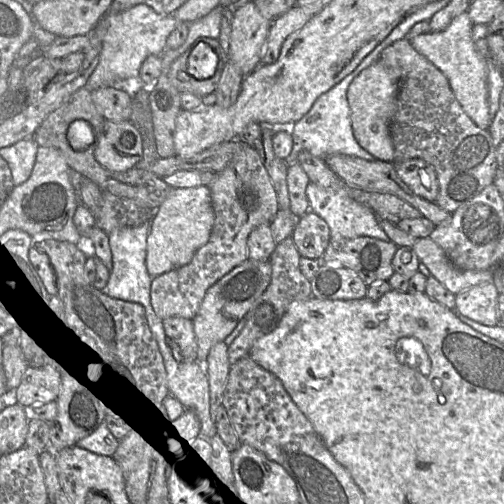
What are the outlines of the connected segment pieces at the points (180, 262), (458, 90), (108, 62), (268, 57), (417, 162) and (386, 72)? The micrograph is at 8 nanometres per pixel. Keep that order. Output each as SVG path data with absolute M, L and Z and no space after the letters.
M208 186L172 188L151 220L145 261L151 277L188 264L197 250L208 242L214 221L215 214Z
M465 11L456 16L445 30L420 34L412 38L410 43L446 76L457 101L470 119L478 127L489 129L488 67L472 39L473 26L468 12Z
M145 4L121 13L107 14L107 30L102 40L100 60L84 88L90 91L106 87L131 90L140 85L138 79L142 63L148 56L162 55L169 35L178 24L173 15L158 14Z
M298 5L272 21L267 41L263 50L261 64L273 64L280 55L285 40L294 32L303 28L312 18Z
M413 158L395 163L399 178L418 196L435 202L439 183L431 164L423 159Z
M375 62L356 76L347 90L352 130L356 141L375 159L389 163L395 163L389 126L397 110L399 86L400 70L388 69L379 62Z

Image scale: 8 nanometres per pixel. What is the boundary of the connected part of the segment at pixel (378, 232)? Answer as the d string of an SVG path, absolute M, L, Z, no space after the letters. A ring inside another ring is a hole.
M310 182L306 188L306 195L309 200L310 210L318 214L329 225L331 232L330 240L369 236L383 241L390 241L388 235L380 226L379 218L373 210L355 201L345 190L324 188Z

